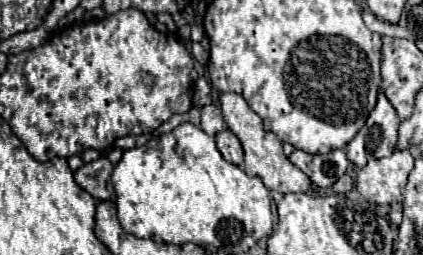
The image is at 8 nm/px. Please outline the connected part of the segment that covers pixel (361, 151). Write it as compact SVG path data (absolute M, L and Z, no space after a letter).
M380 89L378 101L374 111L368 115L366 125L360 129L360 133L346 145L348 159L362 167L368 163L368 159L376 157L388 157L396 149L398 139L398 113L392 109L392 103L388 97L384 97L384 91Z

